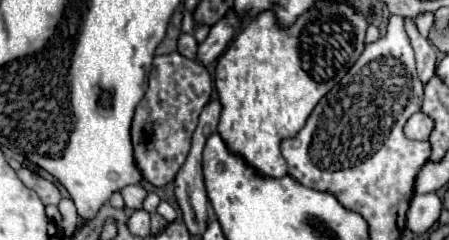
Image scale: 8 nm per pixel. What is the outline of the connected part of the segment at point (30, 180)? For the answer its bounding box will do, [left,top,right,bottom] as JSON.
[16,168,60,204]

